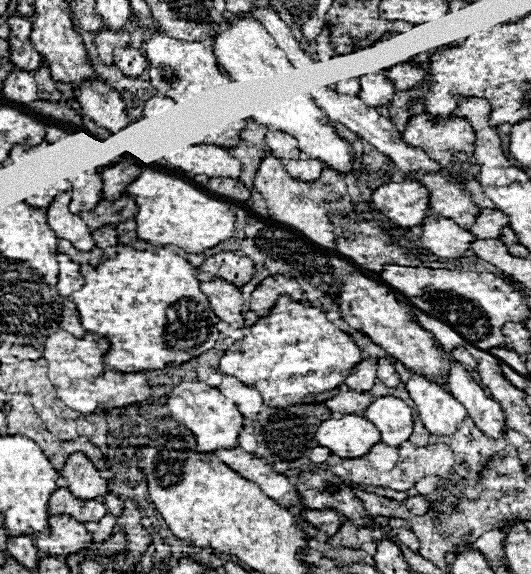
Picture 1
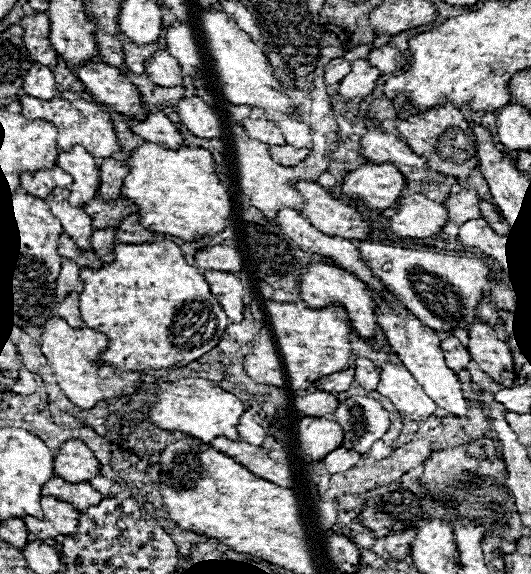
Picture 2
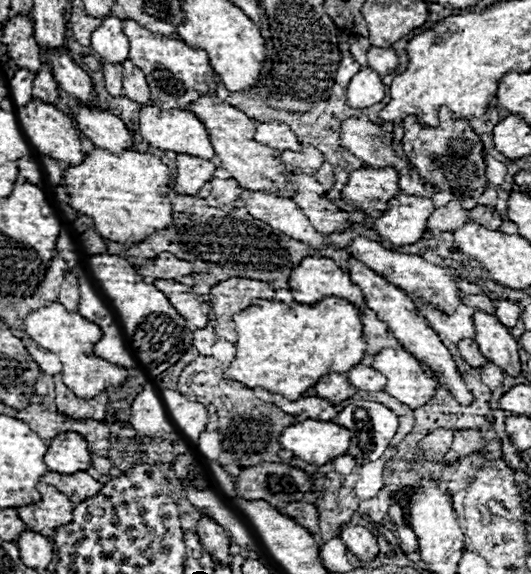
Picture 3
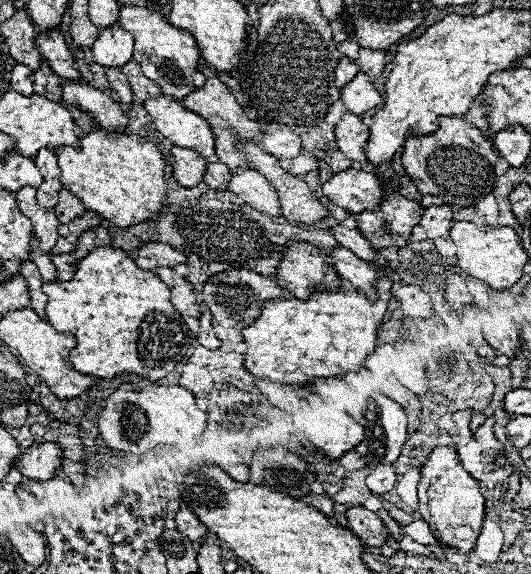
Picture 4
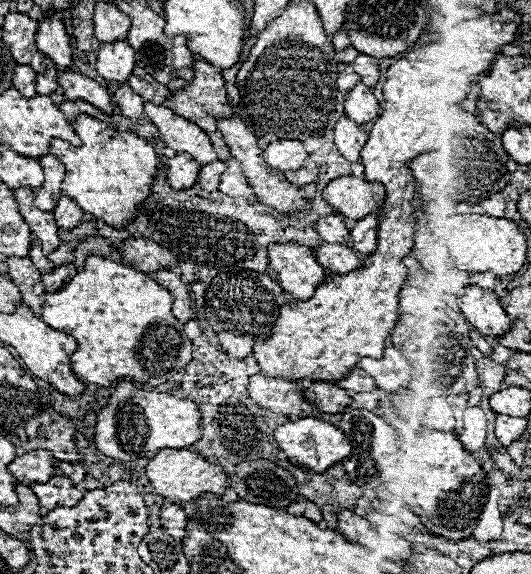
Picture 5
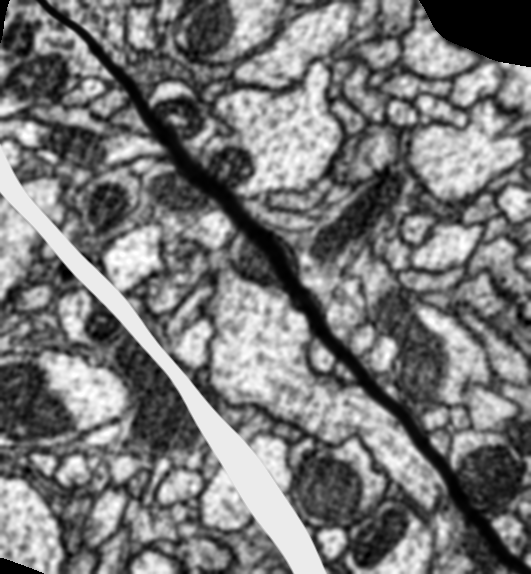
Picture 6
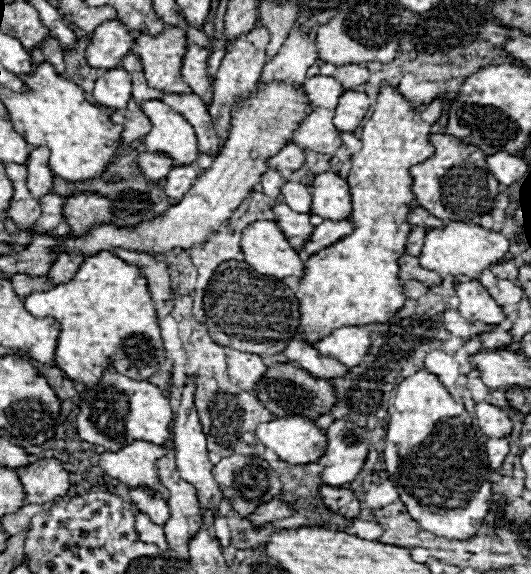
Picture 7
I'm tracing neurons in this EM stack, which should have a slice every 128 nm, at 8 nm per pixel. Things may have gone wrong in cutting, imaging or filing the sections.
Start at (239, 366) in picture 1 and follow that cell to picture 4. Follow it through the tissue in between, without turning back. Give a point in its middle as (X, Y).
(294, 342)

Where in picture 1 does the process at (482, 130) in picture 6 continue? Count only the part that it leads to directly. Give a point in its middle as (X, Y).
(178, 206)

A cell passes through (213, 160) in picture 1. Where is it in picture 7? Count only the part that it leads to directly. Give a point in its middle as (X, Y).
(171, 134)

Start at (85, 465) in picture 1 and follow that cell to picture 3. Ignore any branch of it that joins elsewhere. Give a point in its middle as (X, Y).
(67, 453)

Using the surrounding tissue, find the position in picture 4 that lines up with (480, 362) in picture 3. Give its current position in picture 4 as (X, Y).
(489, 357)

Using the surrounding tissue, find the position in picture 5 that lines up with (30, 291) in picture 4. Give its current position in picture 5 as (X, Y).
(35, 296)

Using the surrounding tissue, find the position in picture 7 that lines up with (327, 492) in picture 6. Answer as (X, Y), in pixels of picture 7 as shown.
(466, 183)

